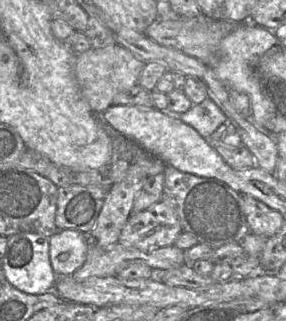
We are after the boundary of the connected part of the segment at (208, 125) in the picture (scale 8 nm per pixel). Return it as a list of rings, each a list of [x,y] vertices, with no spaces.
[[[206,98],[199,104],[193,104],[188,111],[181,114],[171,112],[168,108],[160,111],[180,119],[206,139],[227,122],[226,115],[210,98]]]

